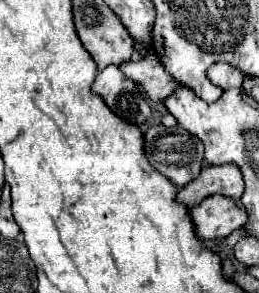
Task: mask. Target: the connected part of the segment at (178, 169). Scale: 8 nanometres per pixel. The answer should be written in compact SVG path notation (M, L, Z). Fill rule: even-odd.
M163 125L147 127L147 129L143 129L143 139L145 139L147 161L153 165L153 169L157 169L161 175L165 175L177 187L183 187L189 181L193 181L199 175L199 171L205 167L203 143L179 125L175 125L175 127L163 127Z

